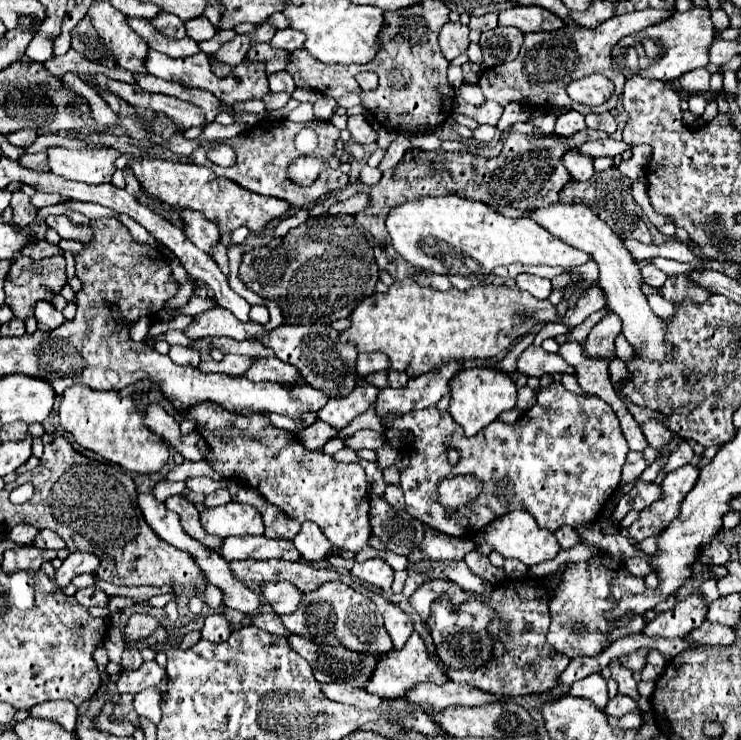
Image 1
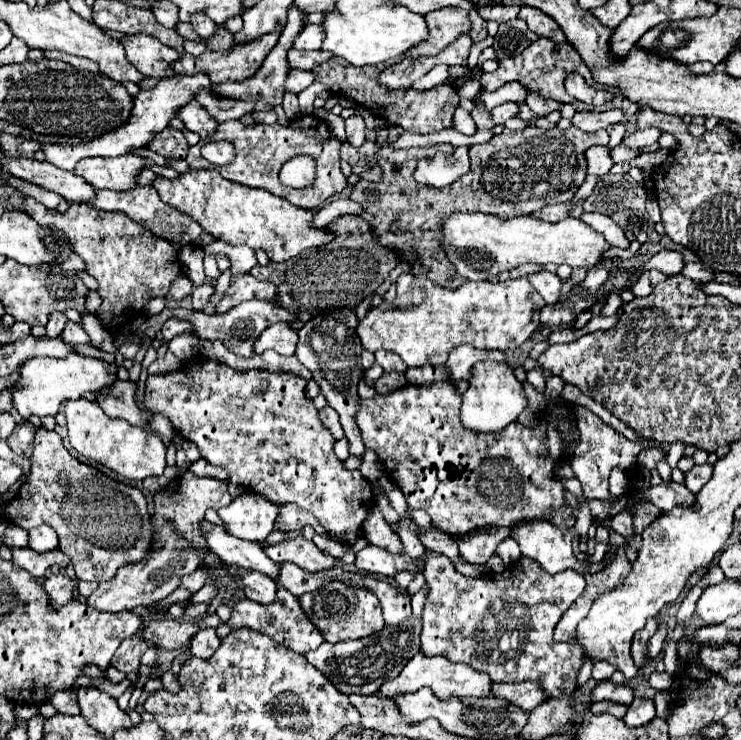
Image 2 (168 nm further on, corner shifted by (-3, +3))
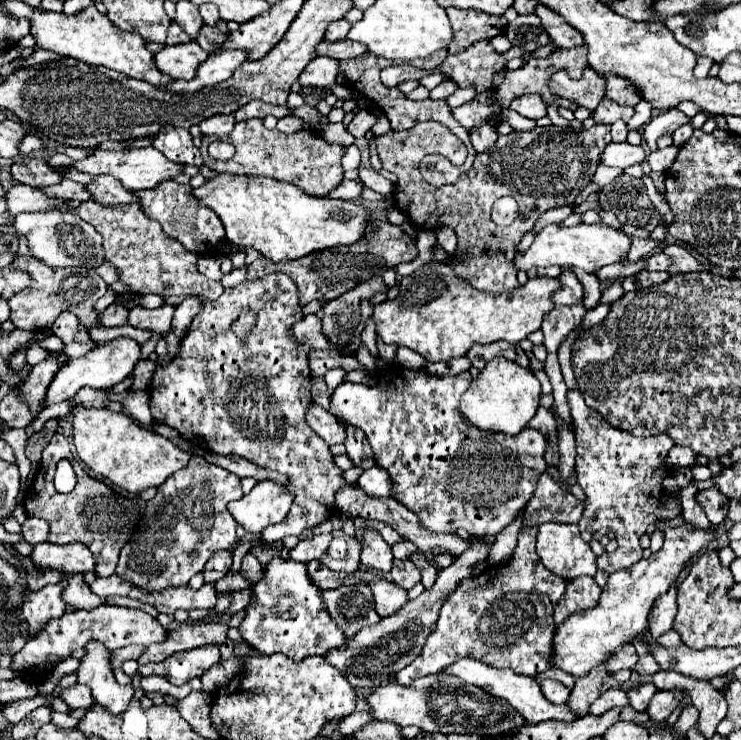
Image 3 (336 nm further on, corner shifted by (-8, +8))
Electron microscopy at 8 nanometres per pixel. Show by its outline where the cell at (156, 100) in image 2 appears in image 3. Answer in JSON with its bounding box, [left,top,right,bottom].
[166,52,246,92]

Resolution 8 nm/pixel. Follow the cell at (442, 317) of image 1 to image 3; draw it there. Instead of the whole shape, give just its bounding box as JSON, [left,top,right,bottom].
[372,262,560,362]

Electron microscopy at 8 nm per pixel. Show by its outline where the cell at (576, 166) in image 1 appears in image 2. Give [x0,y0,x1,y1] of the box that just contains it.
[587,147,613,175]

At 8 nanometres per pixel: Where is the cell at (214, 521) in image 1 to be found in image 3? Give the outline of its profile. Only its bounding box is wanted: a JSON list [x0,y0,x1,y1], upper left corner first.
[228,482,294,532]

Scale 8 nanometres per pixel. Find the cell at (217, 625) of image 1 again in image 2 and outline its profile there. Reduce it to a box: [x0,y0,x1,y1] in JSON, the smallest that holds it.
[189,629,221,659]

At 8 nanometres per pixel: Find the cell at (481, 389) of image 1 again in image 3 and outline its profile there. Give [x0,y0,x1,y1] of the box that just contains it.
[460,358,540,434]

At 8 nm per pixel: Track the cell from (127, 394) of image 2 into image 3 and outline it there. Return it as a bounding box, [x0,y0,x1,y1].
[76,388,110,408]

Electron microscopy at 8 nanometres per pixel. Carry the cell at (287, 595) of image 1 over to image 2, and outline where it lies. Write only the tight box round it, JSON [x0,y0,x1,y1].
[237,571,277,605]

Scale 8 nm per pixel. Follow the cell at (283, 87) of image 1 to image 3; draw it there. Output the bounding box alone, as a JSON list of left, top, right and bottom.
[298,56,338,88]

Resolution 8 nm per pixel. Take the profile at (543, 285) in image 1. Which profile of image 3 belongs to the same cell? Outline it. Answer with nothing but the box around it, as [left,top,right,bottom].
[552,270,584,304]

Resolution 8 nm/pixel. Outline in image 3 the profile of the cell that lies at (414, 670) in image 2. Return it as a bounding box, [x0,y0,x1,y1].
[444,658,576,724]

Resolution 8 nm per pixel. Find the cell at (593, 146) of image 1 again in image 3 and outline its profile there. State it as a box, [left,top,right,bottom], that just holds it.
[642,108,690,150]

